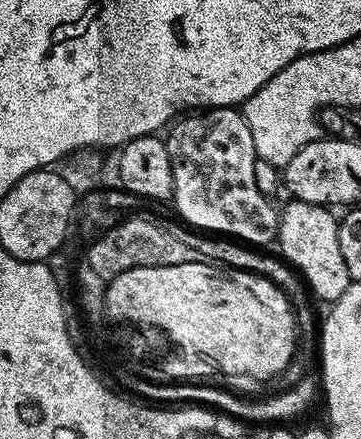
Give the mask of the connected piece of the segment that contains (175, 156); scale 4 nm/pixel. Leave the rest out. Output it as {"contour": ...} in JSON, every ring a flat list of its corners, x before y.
{"contour":[[235,107,230,108,209,108,207,110,197,111,195,114,184,114,179,117,167,129,166,143,168,145,168,157,170,158,170,170,172,171,172,194,171,203,176,203,176,212,188,224,193,224,193,229,199,230,204,234,219,234,224,238,235,238,237,241,243,242,248,246,268,246,268,244,277,239,280,231,280,212,278,208,272,205,273,201,266,195,262,194,262,190,258,190,257,184,254,182,254,166,257,162,257,154,254,150,254,138,250,138,250,126,246,126,246,118,243,111,237,110]]}

